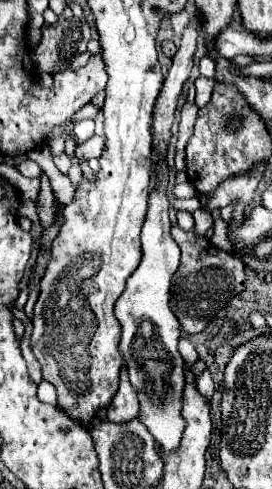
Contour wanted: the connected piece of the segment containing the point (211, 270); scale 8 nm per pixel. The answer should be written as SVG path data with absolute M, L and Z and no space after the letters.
M178 224L172 226L172 236L182 250L180 266L172 276L172 294L170 308L180 320L184 332L196 334L208 326L216 310L224 308L236 294L244 290L244 264L238 256L230 256L228 252L216 248L204 236L198 236L194 230L184 232Z

